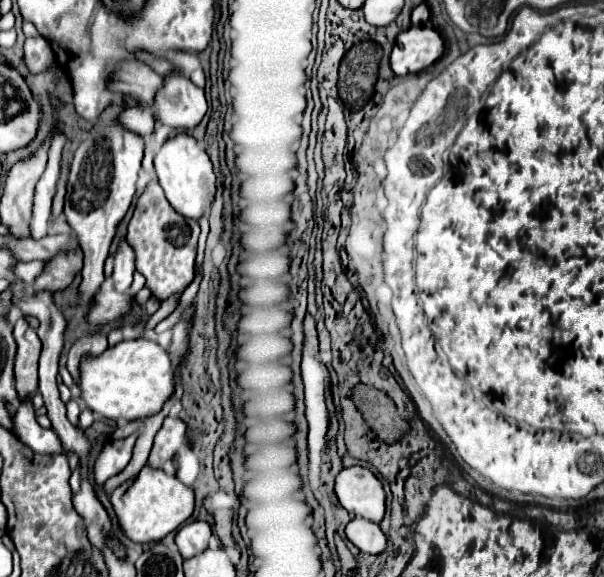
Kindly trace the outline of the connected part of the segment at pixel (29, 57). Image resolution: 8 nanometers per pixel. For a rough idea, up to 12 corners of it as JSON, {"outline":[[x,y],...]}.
{"outline":[[42,36],[26,38],[30,72],[44,72],[56,60]]}

